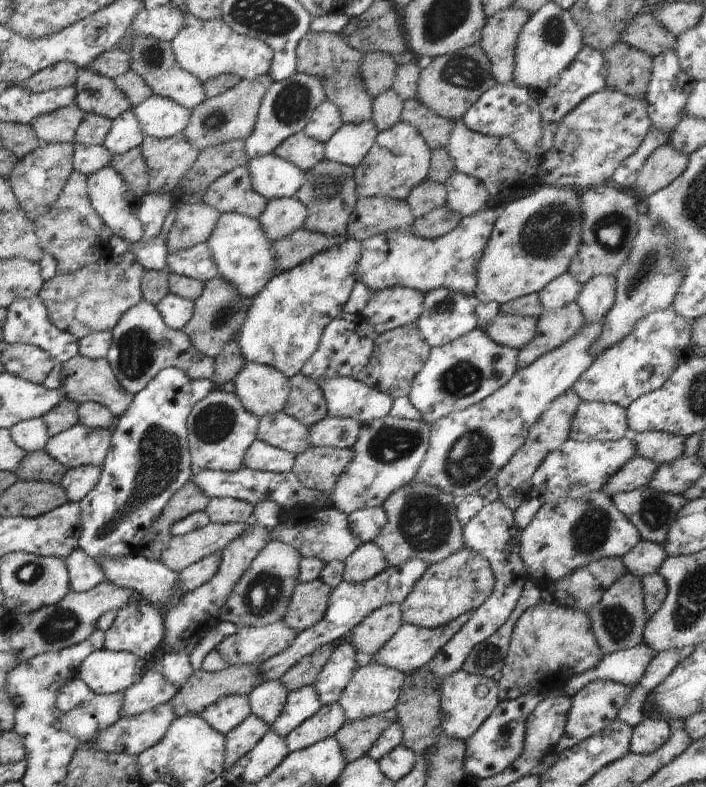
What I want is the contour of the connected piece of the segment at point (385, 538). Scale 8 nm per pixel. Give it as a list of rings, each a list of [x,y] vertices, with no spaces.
[[[410,482],[396,490],[384,502],[388,522],[372,540],[391,566],[419,559],[429,566],[464,549],[463,524],[456,516],[456,499],[442,490]]]

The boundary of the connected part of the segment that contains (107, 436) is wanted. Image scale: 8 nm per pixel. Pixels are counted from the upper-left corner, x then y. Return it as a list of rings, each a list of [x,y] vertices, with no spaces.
[[[118,419],[114,420],[112,428],[106,430],[91,430],[77,424],[49,438],[45,452],[67,470],[89,465],[102,467],[116,424]]]

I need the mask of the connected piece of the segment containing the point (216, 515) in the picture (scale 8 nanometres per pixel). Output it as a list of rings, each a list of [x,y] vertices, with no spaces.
[[[212,497],[208,500],[206,512],[209,523],[246,524],[253,517],[254,505],[234,498]]]

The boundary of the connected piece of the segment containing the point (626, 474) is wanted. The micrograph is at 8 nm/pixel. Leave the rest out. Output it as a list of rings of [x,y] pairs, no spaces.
[[[636,455],[608,480],[602,491],[612,498],[619,493],[648,487],[648,482],[652,480],[652,476],[656,474],[658,468],[659,465],[656,462]]]

